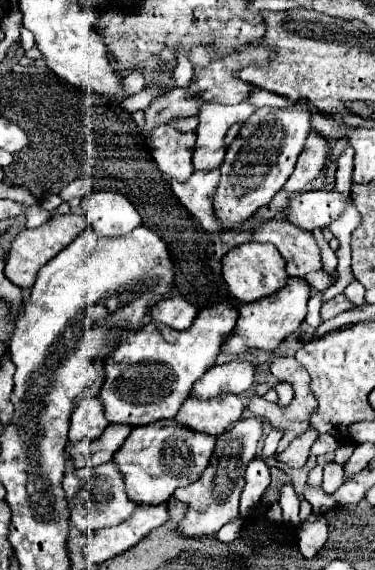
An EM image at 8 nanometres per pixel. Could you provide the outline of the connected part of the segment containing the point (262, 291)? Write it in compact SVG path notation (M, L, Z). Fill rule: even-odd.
M255 241L243 243L241 247L235 247L225 255L221 265L223 265L223 279L227 283L231 297L235 297L241 303L253 303L263 297L269 297L277 293L277 289L281 289L289 279L285 271L285 259L271 243L255 243Z

